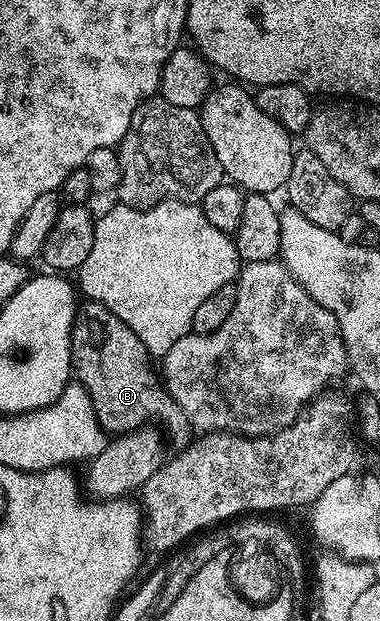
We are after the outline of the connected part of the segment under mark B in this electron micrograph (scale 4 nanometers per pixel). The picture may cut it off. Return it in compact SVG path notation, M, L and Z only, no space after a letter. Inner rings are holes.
M85 301L77 308L73 322L72 370L76 382L81 383L91 397L91 405L101 422L101 428L114 436L126 435L129 431L144 428L154 419L163 428L164 434L177 449L188 447L191 428L183 409L165 390L164 382L155 370L149 351L131 333L131 329L111 309L102 303Z

